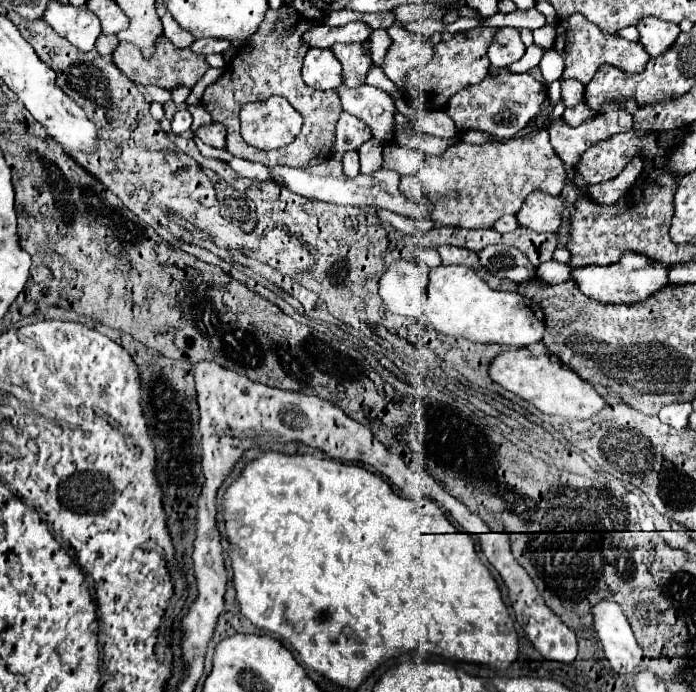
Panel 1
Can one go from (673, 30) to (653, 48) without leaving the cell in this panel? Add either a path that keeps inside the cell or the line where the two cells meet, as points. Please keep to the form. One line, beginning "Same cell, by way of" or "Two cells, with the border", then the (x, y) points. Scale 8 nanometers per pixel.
Same cell, by way of (664, 42)

